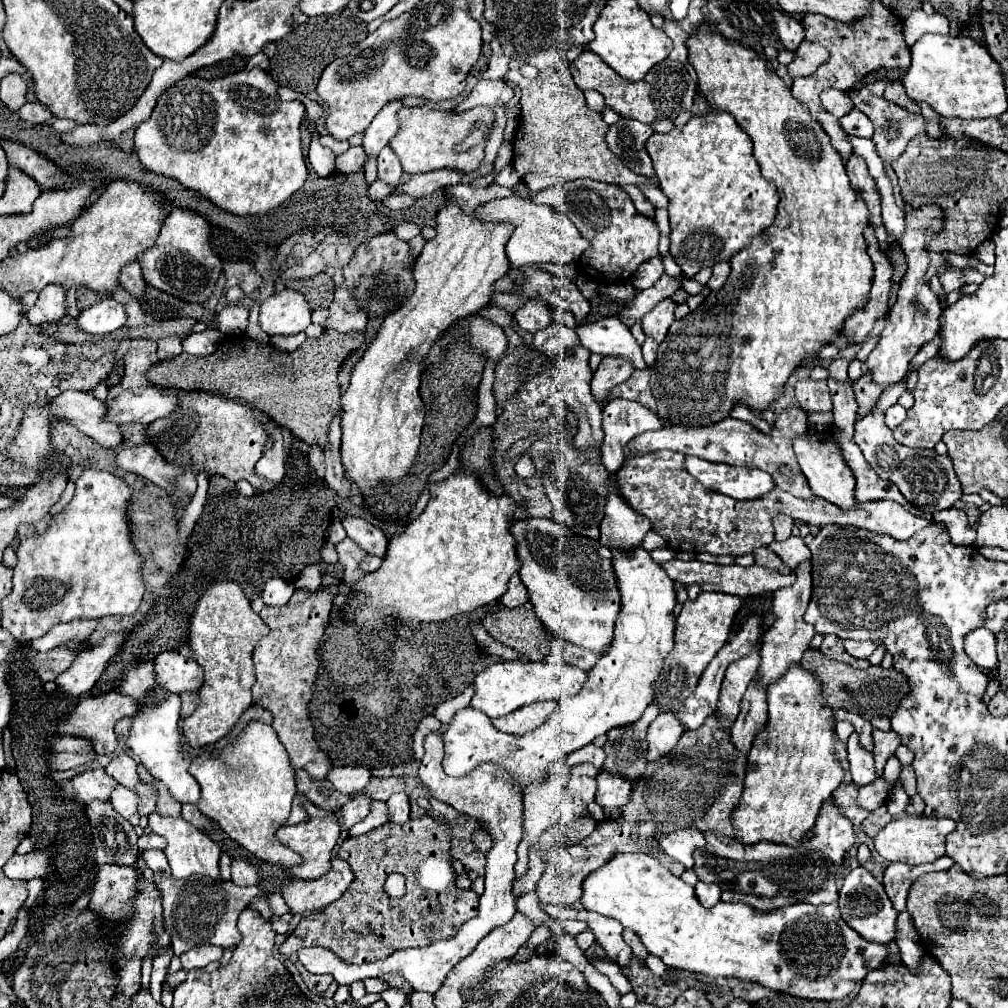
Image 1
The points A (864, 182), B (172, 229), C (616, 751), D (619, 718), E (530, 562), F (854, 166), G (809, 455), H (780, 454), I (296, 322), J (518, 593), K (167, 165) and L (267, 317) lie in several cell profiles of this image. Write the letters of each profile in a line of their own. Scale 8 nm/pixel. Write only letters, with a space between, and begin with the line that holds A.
A F
B
C
D
E
G
H
I L
J
K

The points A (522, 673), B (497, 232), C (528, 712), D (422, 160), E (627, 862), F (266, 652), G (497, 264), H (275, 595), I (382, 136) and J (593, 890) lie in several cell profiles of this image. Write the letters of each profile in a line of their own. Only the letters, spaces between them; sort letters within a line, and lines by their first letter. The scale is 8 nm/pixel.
A
B G
C
D
E J
F
H
I

